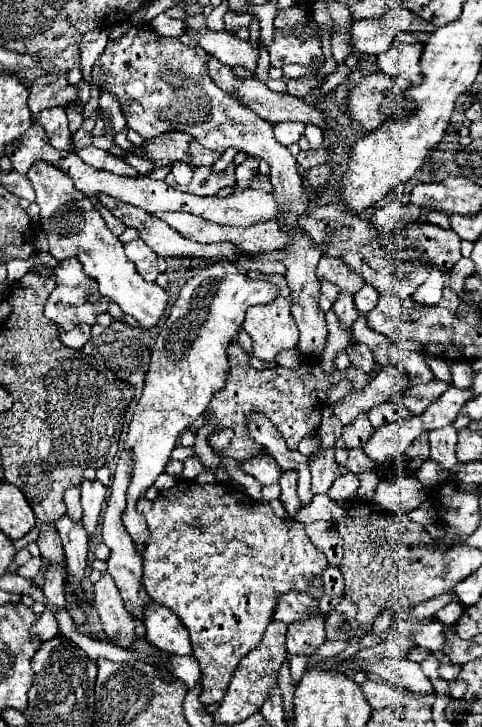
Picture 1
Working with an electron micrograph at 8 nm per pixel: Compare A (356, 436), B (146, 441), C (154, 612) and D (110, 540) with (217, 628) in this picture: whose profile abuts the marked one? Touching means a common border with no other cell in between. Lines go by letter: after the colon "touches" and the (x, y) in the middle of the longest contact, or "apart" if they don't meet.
A: apart
B: touches (146, 522)
C: touches (179, 619)
D: touches (141, 579)

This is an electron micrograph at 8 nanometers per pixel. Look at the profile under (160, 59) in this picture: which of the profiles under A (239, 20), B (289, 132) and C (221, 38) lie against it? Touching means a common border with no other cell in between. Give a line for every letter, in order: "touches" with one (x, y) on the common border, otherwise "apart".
A: apart
B: touches (277, 139)
C: touches (203, 49)

